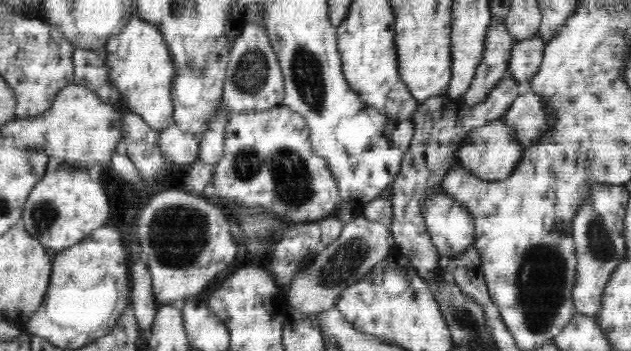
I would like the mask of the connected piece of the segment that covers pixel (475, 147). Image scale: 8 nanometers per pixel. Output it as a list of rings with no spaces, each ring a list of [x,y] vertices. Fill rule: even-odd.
[[[497,119],[483,127],[474,129],[469,132],[469,136],[465,136],[465,140],[455,150],[455,162],[463,165],[475,177],[490,184],[493,181],[507,178],[515,170],[519,160],[521,160],[524,147],[517,141],[513,127],[509,127],[507,121]]]

